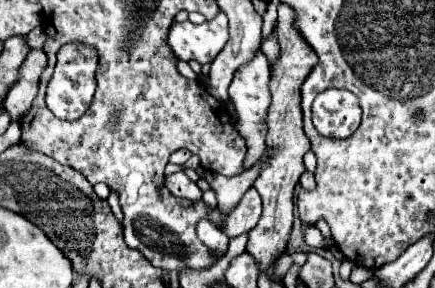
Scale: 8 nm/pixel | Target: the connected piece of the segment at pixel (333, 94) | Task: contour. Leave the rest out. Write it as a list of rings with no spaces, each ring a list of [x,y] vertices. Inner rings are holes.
[[[324,90],[312,104],[312,122],[322,136],[348,138],[360,126],[358,98],[348,90]]]

